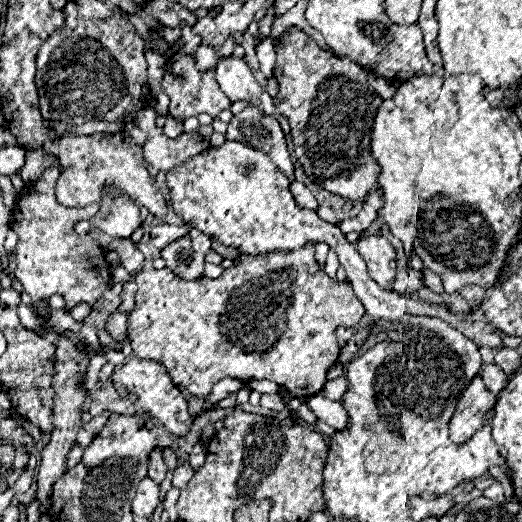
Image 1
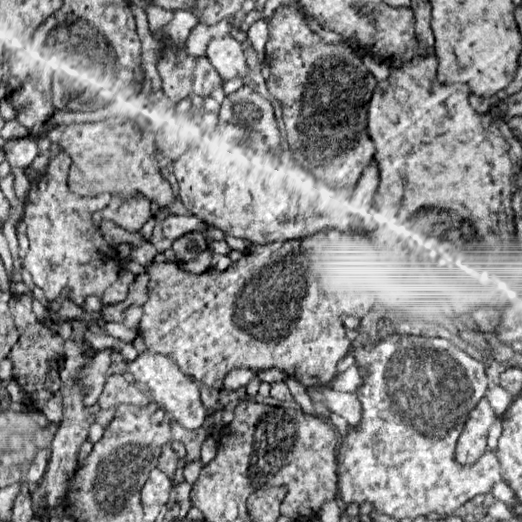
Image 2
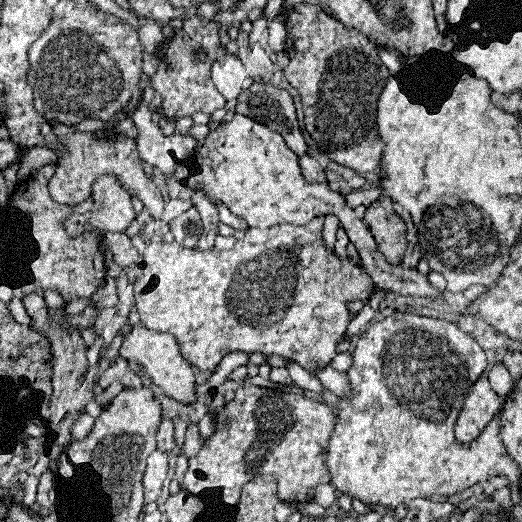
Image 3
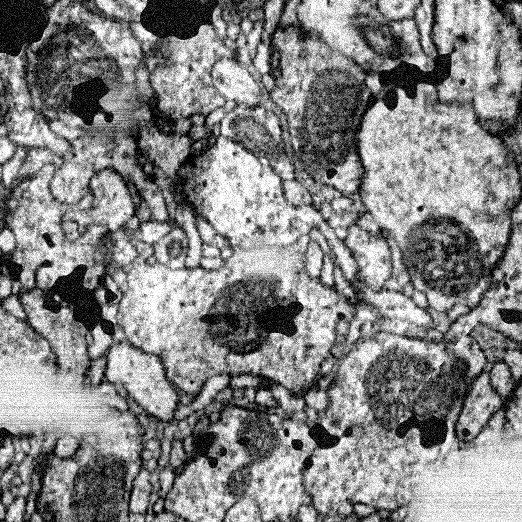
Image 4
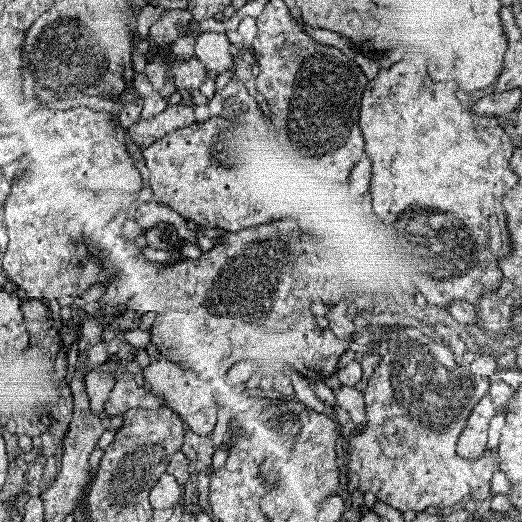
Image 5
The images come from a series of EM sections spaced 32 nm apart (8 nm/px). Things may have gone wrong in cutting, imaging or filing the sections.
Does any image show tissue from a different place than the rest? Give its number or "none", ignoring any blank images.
none

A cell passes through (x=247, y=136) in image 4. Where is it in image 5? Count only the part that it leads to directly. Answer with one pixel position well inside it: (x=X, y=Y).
(x=235, y=101)

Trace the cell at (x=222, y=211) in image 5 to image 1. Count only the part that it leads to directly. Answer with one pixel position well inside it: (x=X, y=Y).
(x=233, y=195)

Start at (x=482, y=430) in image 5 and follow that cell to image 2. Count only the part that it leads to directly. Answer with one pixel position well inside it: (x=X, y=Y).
(x=472, y=444)

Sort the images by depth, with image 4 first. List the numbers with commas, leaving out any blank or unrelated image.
4, 3, 1, 2, 5

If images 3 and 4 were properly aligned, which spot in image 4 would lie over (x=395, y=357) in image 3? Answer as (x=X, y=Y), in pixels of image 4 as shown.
(x=380, y=380)

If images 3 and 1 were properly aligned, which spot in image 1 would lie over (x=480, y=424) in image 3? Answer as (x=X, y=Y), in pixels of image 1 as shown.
(x=475, y=421)

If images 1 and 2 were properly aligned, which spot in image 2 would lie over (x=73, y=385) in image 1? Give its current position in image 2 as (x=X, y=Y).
(x=84, y=375)

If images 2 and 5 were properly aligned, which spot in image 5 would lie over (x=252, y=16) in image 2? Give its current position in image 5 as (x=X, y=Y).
(x=242, y=14)

